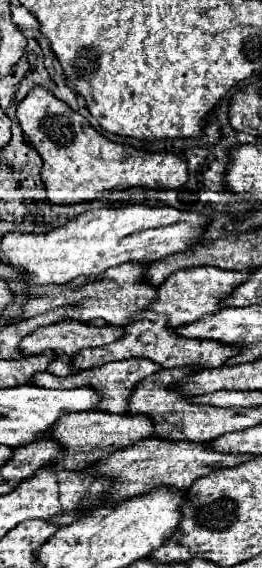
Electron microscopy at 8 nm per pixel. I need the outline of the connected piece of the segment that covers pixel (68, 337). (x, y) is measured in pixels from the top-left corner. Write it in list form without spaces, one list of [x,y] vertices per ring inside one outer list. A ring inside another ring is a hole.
[[[62,320],[62,322],[50,324],[50,326],[38,328],[30,336],[26,336],[20,342],[20,352],[24,352],[24,356],[30,356],[30,354],[40,354],[44,350],[52,350],[56,360],[52,360],[52,364],[46,368],[46,372],[52,372],[54,376],[68,376],[68,374],[74,374],[74,368],[72,368],[72,356],[74,354],[78,354],[86,346],[88,348],[104,346],[104,344],[112,342],[112,336],[122,336],[122,328],[120,326],[96,328],[96,326],[86,326],[84,322],[76,322],[76,320]]]

